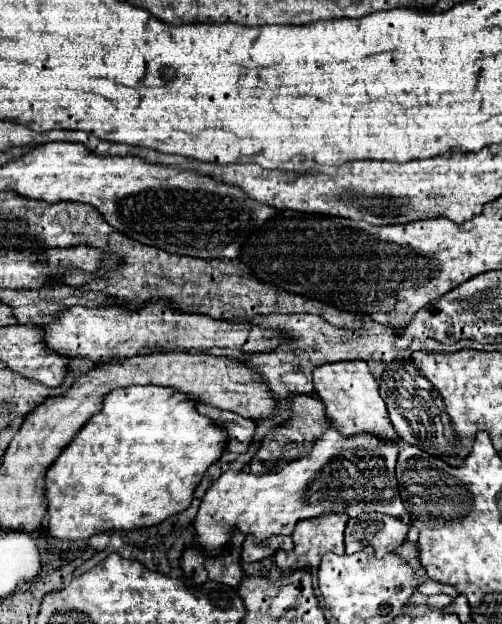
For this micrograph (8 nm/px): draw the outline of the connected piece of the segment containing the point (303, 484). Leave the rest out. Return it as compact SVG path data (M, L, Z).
M330 426L312 452L300 460L278 464L276 470L262 476L250 472L224 472L204 494L196 518L192 520L196 546L206 554L222 554L230 544L234 530L254 536L258 542L270 536L290 536L296 522L322 514L346 514L356 518L364 512L382 512L410 522L410 514L398 494L394 464L398 442L382 442L374 436L342 438Z

